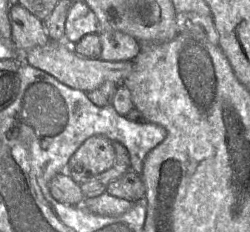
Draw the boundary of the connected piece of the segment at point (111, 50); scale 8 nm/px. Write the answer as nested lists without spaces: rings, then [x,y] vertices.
[[[98,29],[98,36],[101,43],[99,59],[103,61],[132,61],[140,51],[141,44],[132,36],[120,31]]]

